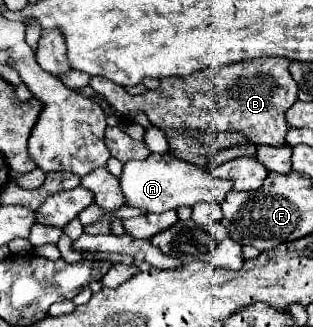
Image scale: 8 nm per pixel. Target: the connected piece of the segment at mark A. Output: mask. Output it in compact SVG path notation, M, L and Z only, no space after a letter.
M151 154L145 160L129 160L123 166L119 176L121 192L127 206L135 206L147 212L167 212L179 206L195 206L197 202L217 202L225 200L225 194L231 190L231 180L219 180L209 170L195 168L185 160L177 160L167 154Z

